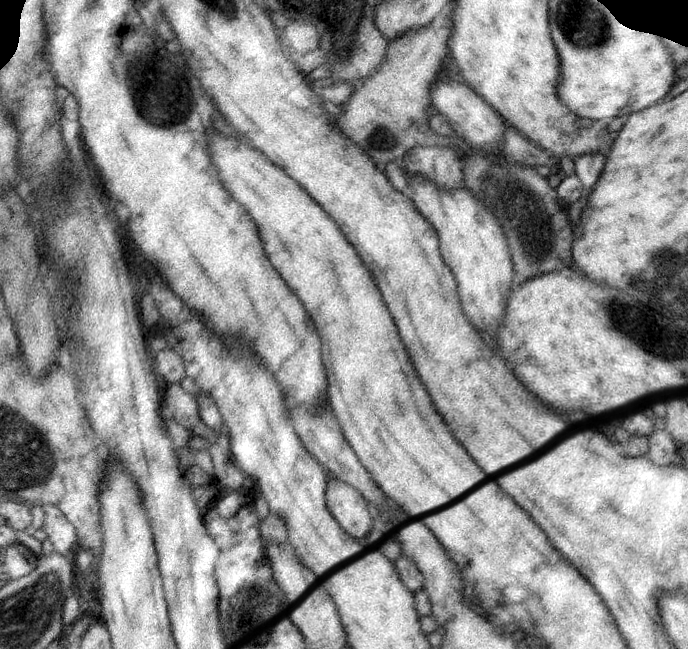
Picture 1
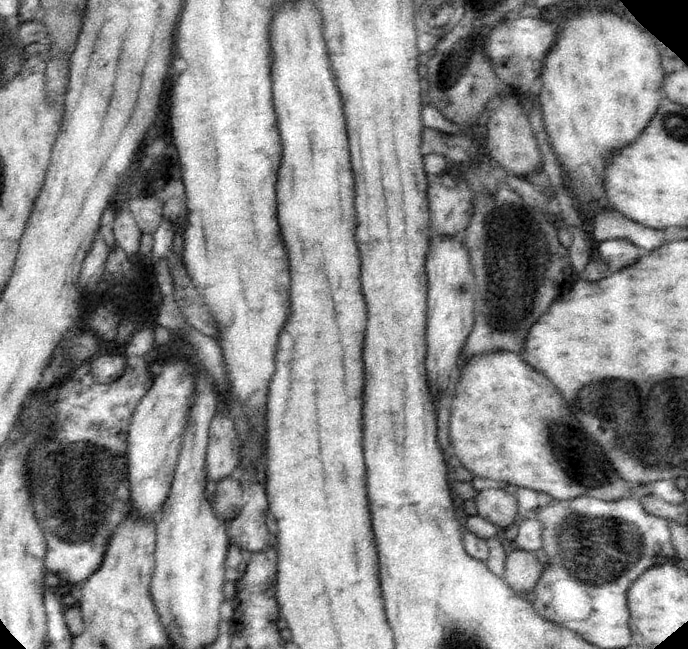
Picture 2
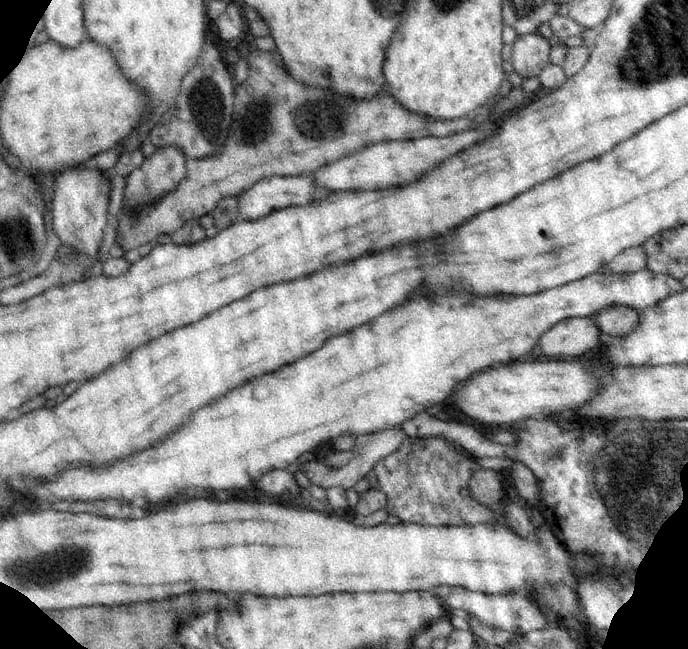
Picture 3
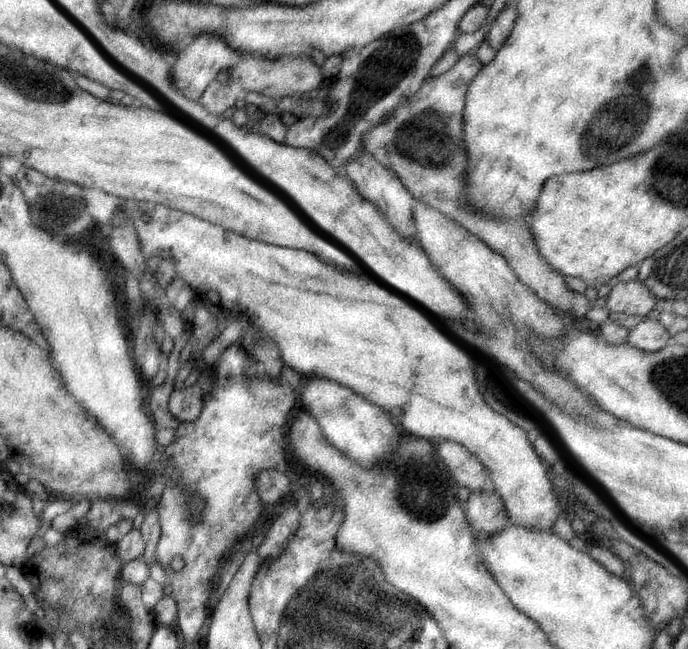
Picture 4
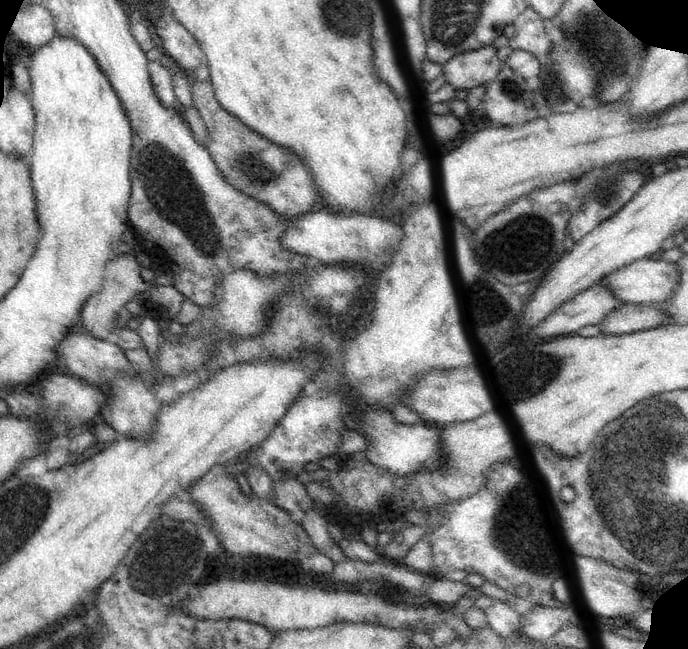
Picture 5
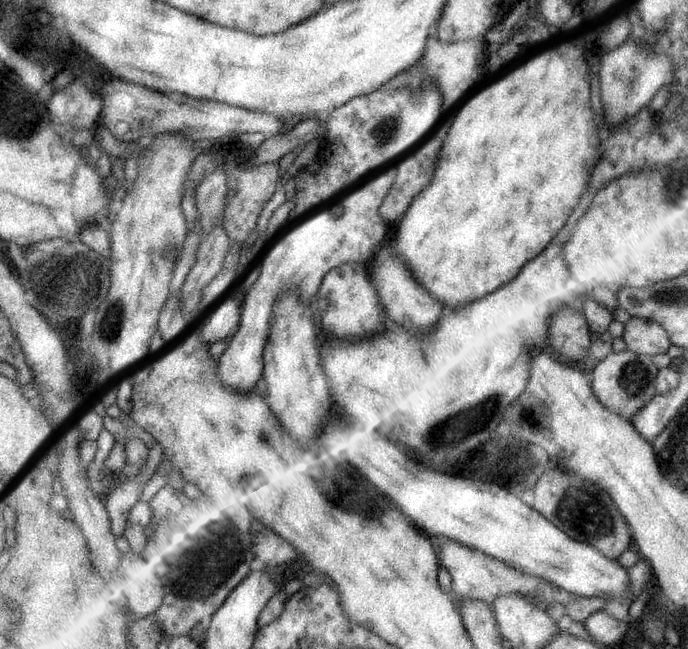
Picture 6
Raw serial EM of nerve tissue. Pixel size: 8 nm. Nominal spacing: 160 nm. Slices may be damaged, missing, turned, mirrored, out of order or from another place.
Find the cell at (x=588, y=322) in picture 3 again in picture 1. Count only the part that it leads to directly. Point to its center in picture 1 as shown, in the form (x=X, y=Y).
(x=351, y=512)

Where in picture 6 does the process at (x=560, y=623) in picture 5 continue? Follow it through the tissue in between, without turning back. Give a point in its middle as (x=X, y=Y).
(x=144, y=592)

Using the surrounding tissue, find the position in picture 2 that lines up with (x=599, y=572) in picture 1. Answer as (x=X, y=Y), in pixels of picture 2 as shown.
(x=400, y=633)

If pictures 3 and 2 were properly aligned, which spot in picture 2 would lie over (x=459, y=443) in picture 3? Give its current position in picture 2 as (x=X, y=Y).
(x=145, y=325)

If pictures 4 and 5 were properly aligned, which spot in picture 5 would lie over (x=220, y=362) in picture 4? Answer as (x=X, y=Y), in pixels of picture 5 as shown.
(x=381, y=484)

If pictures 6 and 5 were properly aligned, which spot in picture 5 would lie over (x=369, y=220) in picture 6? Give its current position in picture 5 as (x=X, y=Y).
(x=301, y=241)

